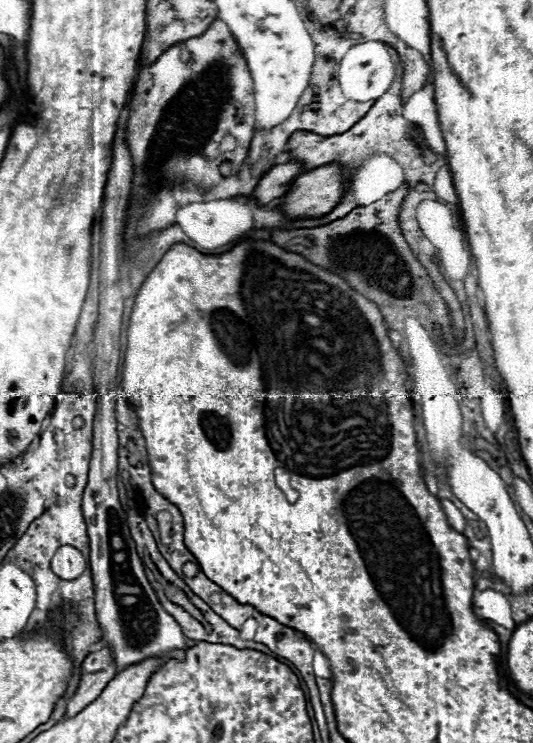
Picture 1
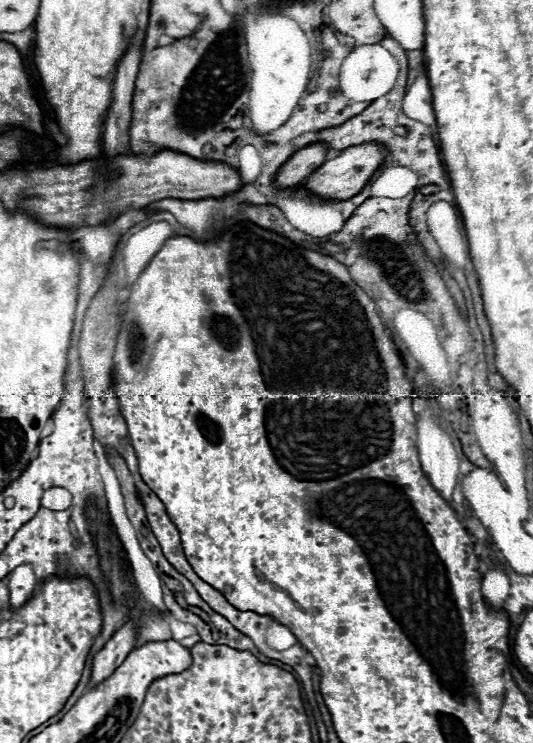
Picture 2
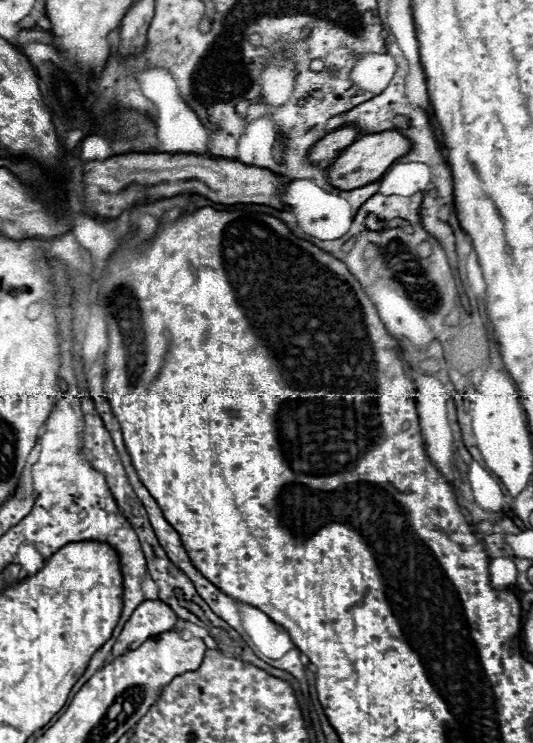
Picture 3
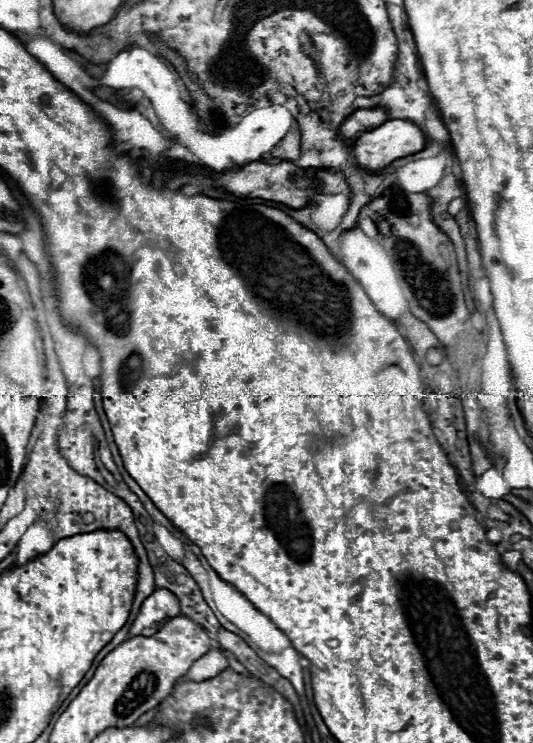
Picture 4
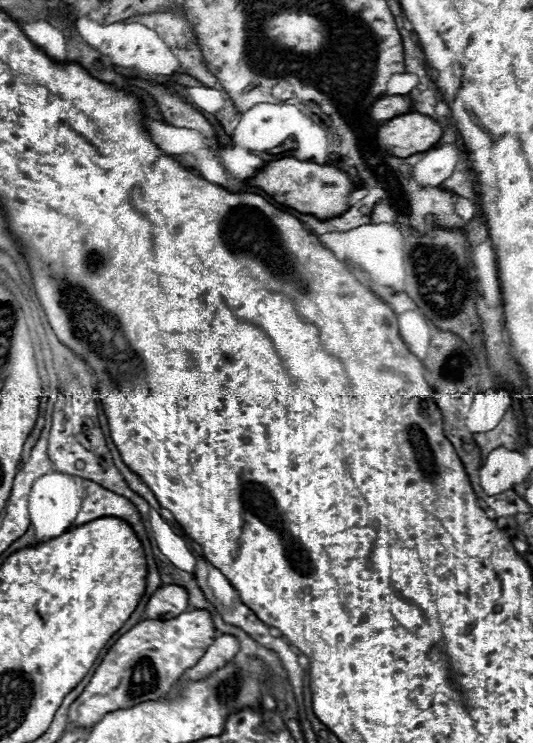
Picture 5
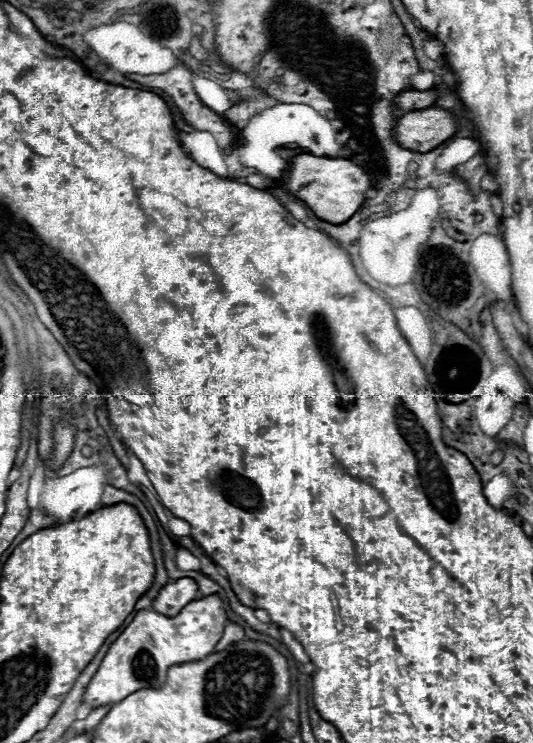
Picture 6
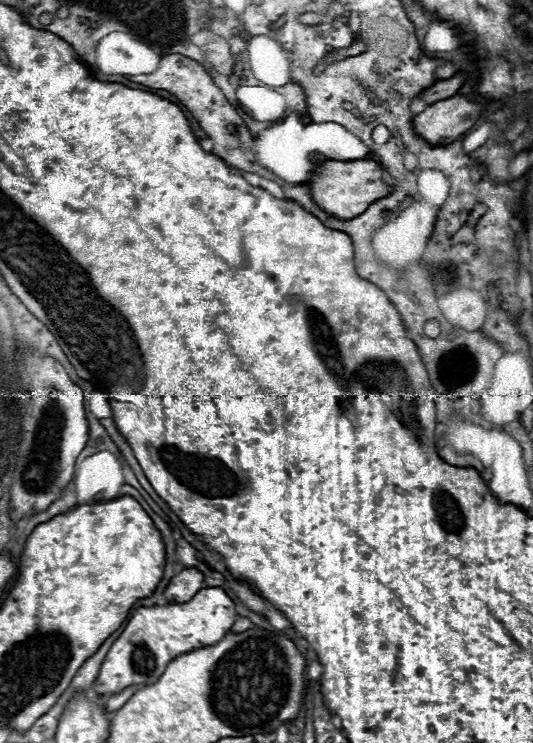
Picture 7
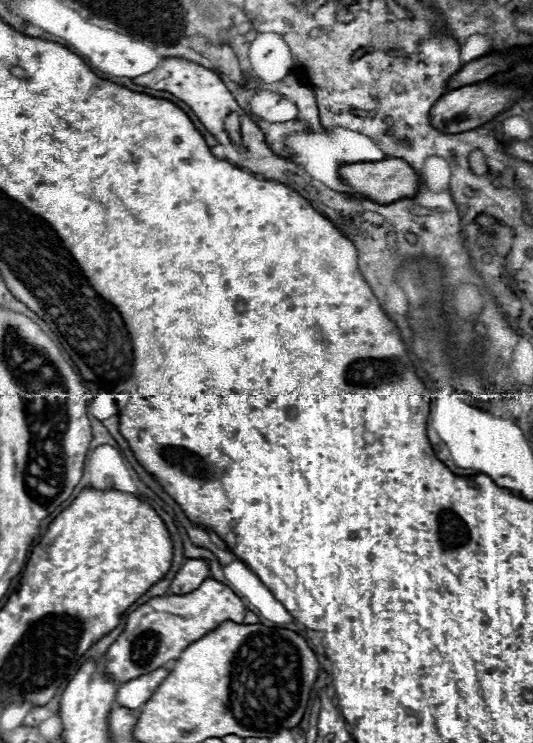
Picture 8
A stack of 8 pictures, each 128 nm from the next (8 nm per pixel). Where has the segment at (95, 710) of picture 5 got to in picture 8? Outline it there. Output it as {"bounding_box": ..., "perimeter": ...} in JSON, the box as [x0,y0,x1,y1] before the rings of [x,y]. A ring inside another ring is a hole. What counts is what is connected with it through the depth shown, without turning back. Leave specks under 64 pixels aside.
{"bounding_box":[104,578,246,682],"perimeter":[[[206,578],[196,590],[188,594],[168,594],[150,598],[128,614],[122,634],[116,638],[116,642],[108,648],[104,656],[106,672],[112,672],[112,678],[116,682],[124,682],[162,668],[164,664],[176,660],[188,644],[212,632],[224,620],[242,624],[244,616],[246,606],[242,604],[242,600],[226,584],[214,578]]]}

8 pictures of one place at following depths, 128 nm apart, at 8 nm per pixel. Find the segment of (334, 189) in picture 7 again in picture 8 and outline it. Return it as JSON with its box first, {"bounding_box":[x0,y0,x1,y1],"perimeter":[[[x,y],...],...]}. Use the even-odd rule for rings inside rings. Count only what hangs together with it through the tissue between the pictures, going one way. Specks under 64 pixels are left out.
{"bounding_box":[340,158,420,204],"perimeter":[[[386,158],[380,162],[356,162],[340,168],[340,178],[350,184],[360,198],[374,200],[378,204],[390,204],[400,198],[414,198],[420,190],[420,178],[416,170],[402,158]]]}

